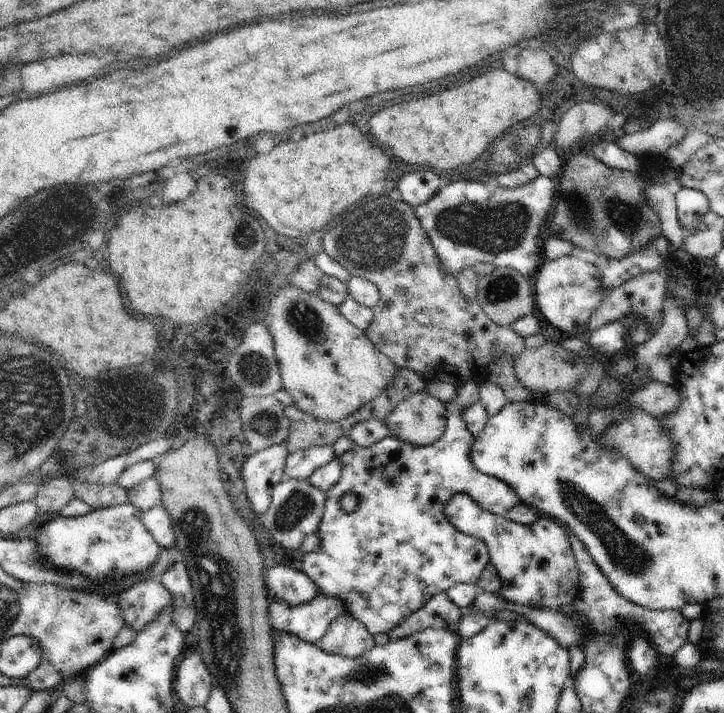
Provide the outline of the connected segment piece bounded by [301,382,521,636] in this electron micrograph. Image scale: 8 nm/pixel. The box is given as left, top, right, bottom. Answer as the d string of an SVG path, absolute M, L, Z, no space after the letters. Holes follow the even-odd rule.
M467 382L457 388L457 396L447 402L447 426L441 438L425 448L407 444L399 438L383 438L371 448L353 446L347 454L341 454L343 472L337 484L327 490L327 500L323 508L323 518L319 524L321 546L301 560L301 572L309 576L309 580L317 586L319 592L327 596L341 598L345 604L345 612L355 616L369 634L389 634L403 618L417 612L427 600L437 594L447 592L455 584L477 584L485 566L489 564L489 550L485 544L471 540L467 534L461 534L453 528L453 524L443 516L443 506L453 494L467 494L473 502L481 506L481 510L491 512L495 516L505 516L513 506L521 504L515 490L495 476L481 474L473 466L471 446L473 434L467 430L467 424L461 420L461 412L479 400L479 386ZM343 494L357 494L359 506L353 514L345 514L341 508Z

